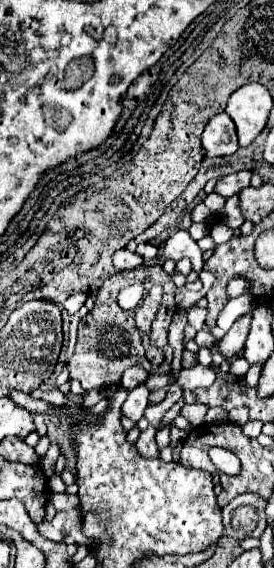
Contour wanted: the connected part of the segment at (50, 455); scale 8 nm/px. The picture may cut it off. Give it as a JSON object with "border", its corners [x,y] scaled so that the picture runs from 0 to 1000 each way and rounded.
{"border":[[[193,778],[193,782],[179,785],[179,792],[172,792],[172,806],[164,806],[157,813],[142,813],[172,842],[179,842],[186,835],[193,835],[193,827],[186,827],[186,820],[193,820],[193,817],[208,813],[208,806],[215,806],[215,796],[223,796],[223,792],[215,792],[215,782],[208,782],[208,778]]]}

